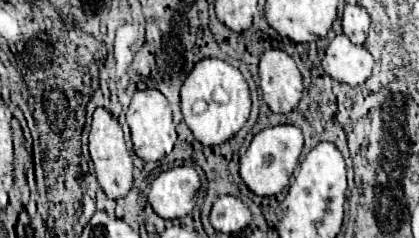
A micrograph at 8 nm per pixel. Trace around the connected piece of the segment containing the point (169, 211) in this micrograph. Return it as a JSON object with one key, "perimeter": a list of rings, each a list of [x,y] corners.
{"perimeter":[[[192,166],[170,168],[152,182],[148,202],[162,218],[184,218],[196,204],[198,188],[200,178]]]}

